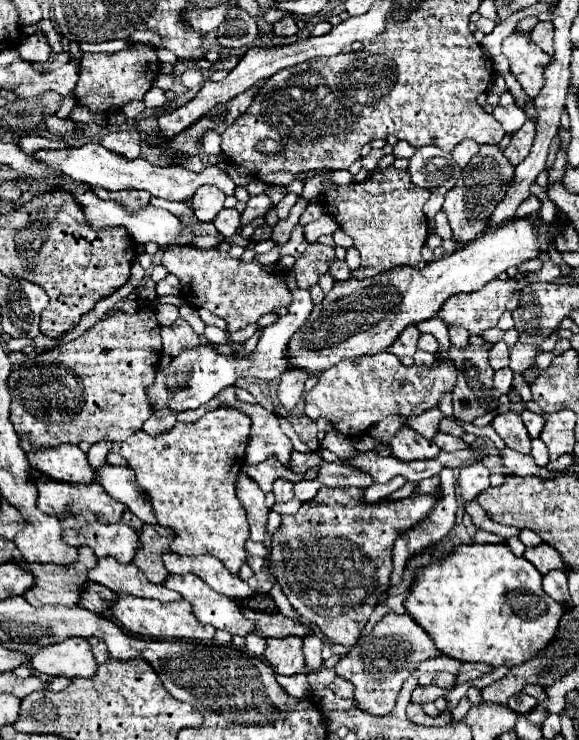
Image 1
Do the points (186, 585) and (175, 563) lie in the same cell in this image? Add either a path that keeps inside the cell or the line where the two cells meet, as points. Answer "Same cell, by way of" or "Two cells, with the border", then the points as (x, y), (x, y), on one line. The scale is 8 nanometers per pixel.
Two cells, with the border (169, 574), (195, 574), (206, 582), (210, 588), (218, 592), (218, 594), (235, 599)

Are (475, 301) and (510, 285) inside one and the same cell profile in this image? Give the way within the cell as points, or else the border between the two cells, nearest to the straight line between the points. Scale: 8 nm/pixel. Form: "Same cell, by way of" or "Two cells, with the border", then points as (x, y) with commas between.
Same cell, by way of (482, 294)

